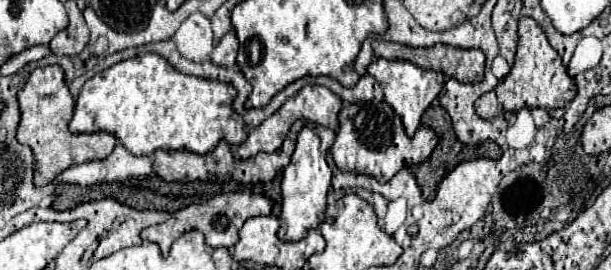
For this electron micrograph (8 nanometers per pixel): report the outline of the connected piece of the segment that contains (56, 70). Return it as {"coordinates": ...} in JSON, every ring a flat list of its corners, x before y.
{"coordinates":[[59,64,35,68,27,84,19,92,19,104,21,104,21,122,17,128,17,140,33,148,37,186,47,186,49,182,55,180,55,176,59,176,69,166,91,160,103,160,115,148,117,138,109,132,93,132,93,134,69,132,67,124,73,116,75,100,65,84,65,72]]}

